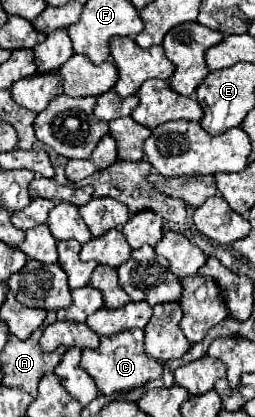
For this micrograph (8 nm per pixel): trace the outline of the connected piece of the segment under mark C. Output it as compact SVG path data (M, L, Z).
M142 329L122 331L112 337L100 337L100 347L82 351L80 367L96 381L98 389L106 397L120 393L120 391L132 391L162 375L162 361L150 359L144 351L144 331Z

